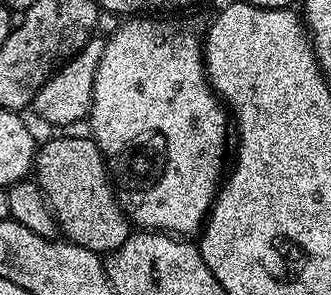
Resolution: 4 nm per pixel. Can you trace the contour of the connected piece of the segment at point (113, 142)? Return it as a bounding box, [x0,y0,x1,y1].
[89,17,229,237]

